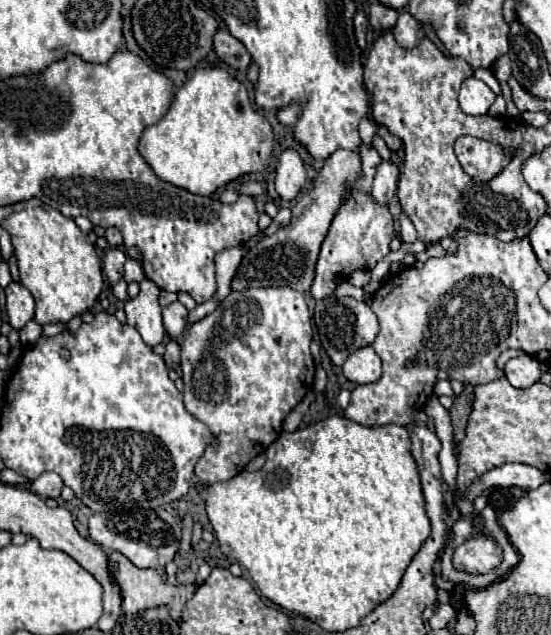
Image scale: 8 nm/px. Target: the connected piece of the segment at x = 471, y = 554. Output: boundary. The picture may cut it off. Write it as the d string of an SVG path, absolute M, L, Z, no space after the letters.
M480 536L464 542L454 550L454 566L458 570L468 570L472 574L484 574L500 564L502 550L496 542Z

